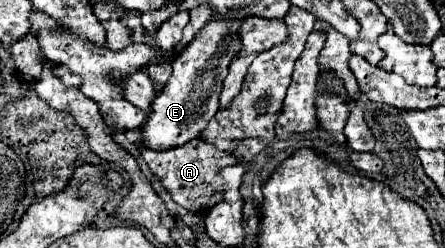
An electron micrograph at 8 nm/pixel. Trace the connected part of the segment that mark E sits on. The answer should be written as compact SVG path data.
M213 16L197 34L197 40L193 40L193 44L189 44L189 48L185 48L185 52L173 60L173 74L163 92L159 92L159 96L153 100L151 114L143 124L141 144L145 148L171 150L187 144L189 140L201 138L201 132L217 114L217 96L221 94L221 84L227 76L233 56L237 56L237 44L241 42L237 40L237 24L241 24L241 20L241 16L237 20Z

